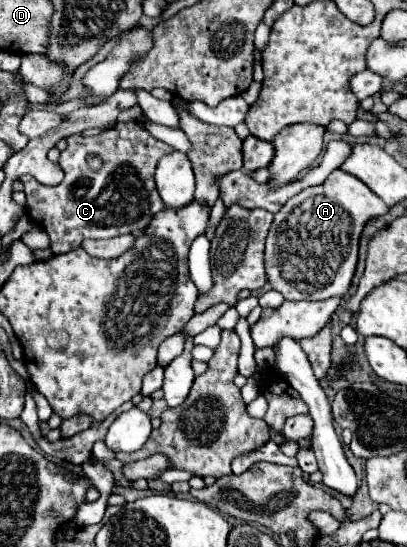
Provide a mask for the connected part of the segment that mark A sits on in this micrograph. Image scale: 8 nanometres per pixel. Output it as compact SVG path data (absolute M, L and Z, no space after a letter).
M336 169L332 175L316 185L316 187L306 187L284 207L274 215L272 227L266 237L266 251L264 251L264 261L266 261L266 275L268 283L272 289L280 291L284 299L308 299L308 301L324 301L330 297L342 297L352 281L356 261L358 261L358 239L362 233L362 225L378 215L384 215L388 207L360 181L352 179L352 175Z

